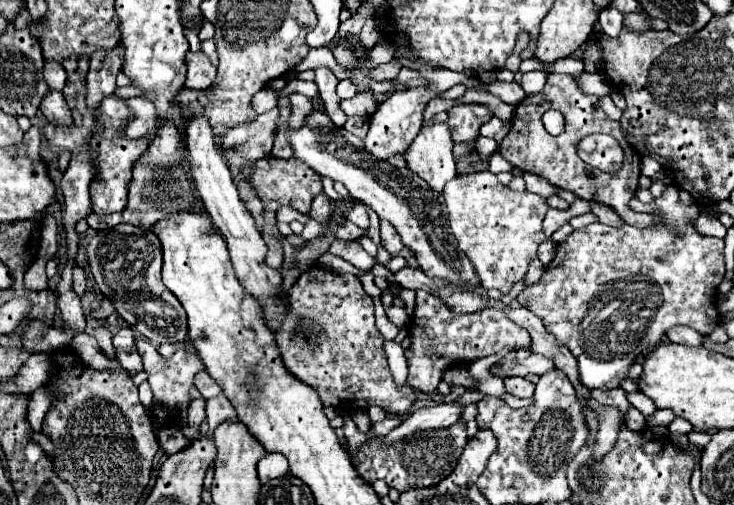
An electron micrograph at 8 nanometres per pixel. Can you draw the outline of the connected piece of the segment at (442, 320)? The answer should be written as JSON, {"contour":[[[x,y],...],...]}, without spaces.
{"contour":[[[417,291],[417,305],[409,325],[409,337],[413,345],[405,351],[409,365],[407,383],[423,393],[433,393],[443,377],[443,371],[455,365],[463,365],[463,361],[495,355],[505,347],[515,351],[531,347],[529,333],[507,319],[503,311],[483,309],[483,313],[473,313],[471,317],[457,317],[455,313],[449,313],[447,305],[443,305],[439,297],[433,297],[427,291]]]}

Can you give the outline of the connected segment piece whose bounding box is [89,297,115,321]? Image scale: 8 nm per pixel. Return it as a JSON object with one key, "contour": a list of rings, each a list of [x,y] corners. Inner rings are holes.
{"contour":[[[105,297],[105,299],[101,301],[101,307],[99,307],[97,311],[91,311],[89,315],[91,315],[93,319],[97,319],[97,321],[103,321],[103,319],[107,319],[107,317],[109,317],[113,311],[115,311],[115,309],[113,309],[111,299],[107,299],[107,297]]]}

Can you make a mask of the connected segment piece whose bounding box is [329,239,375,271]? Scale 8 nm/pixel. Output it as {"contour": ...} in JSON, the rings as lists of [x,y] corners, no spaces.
{"contour":[[[335,239],[333,245],[329,247],[329,253],[333,253],[335,257],[341,257],[343,261],[355,265],[357,269],[369,271],[375,263],[375,259],[361,247],[361,243],[343,243],[341,239]]]}

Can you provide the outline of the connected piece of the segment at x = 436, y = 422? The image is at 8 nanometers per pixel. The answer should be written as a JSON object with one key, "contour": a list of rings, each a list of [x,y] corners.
{"contour":[[[439,403],[433,407],[421,407],[413,415],[407,415],[399,427],[395,427],[389,435],[385,435],[387,445],[415,433],[415,431],[425,431],[425,429],[441,429],[441,427],[451,427],[461,419],[463,405],[459,403]]]}

